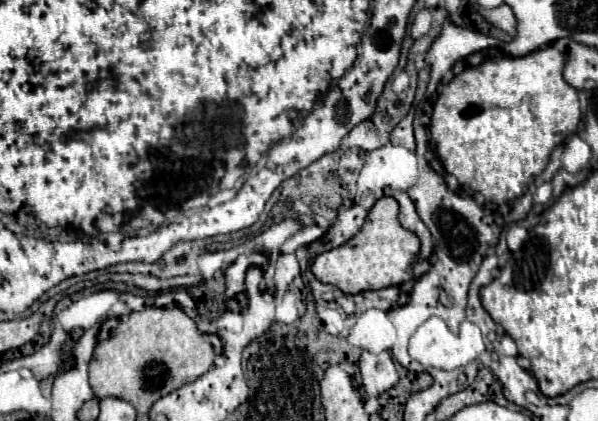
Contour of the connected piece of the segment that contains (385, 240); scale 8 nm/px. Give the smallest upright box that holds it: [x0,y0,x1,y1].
[311,198,419,294]

